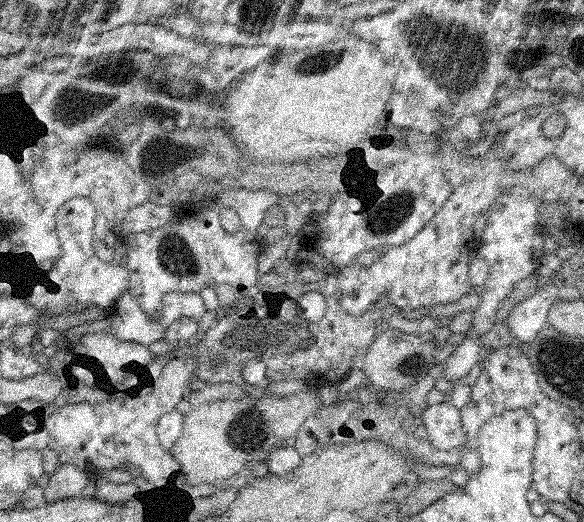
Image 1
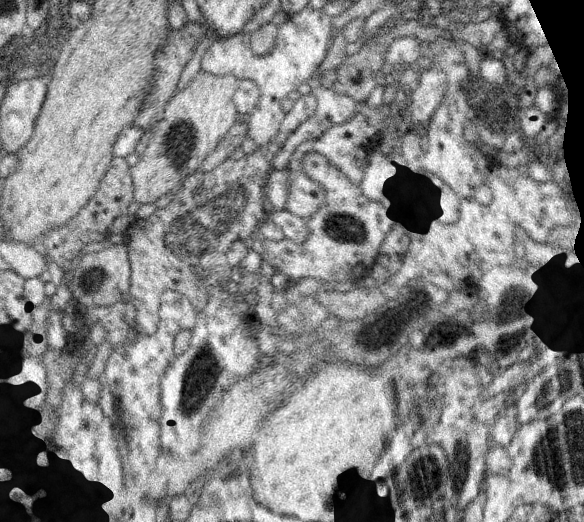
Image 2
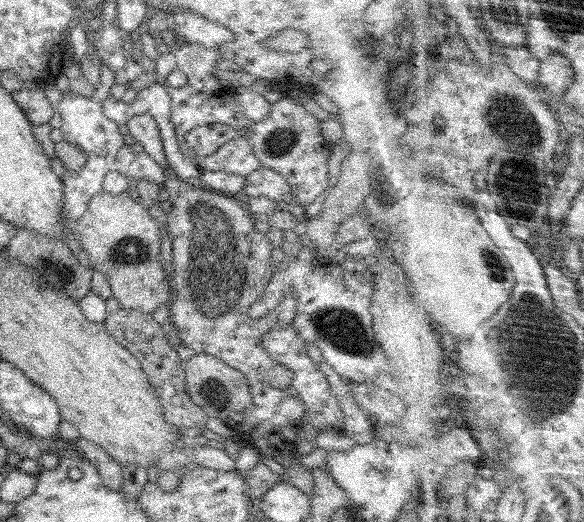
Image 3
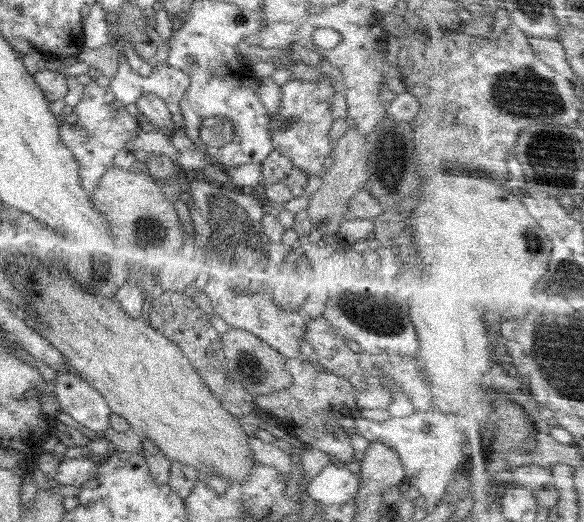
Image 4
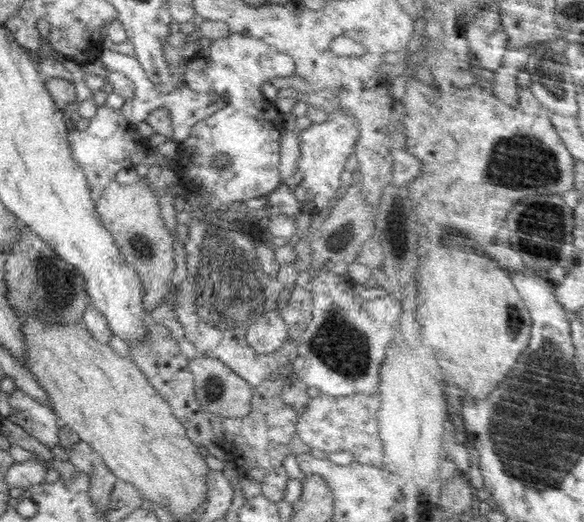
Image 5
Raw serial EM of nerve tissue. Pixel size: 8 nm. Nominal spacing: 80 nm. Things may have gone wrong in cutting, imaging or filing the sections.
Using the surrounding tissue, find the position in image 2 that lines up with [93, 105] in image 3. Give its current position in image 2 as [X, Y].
[317, 50]

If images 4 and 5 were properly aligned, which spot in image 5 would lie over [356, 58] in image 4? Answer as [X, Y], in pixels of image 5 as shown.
[366, 112]

